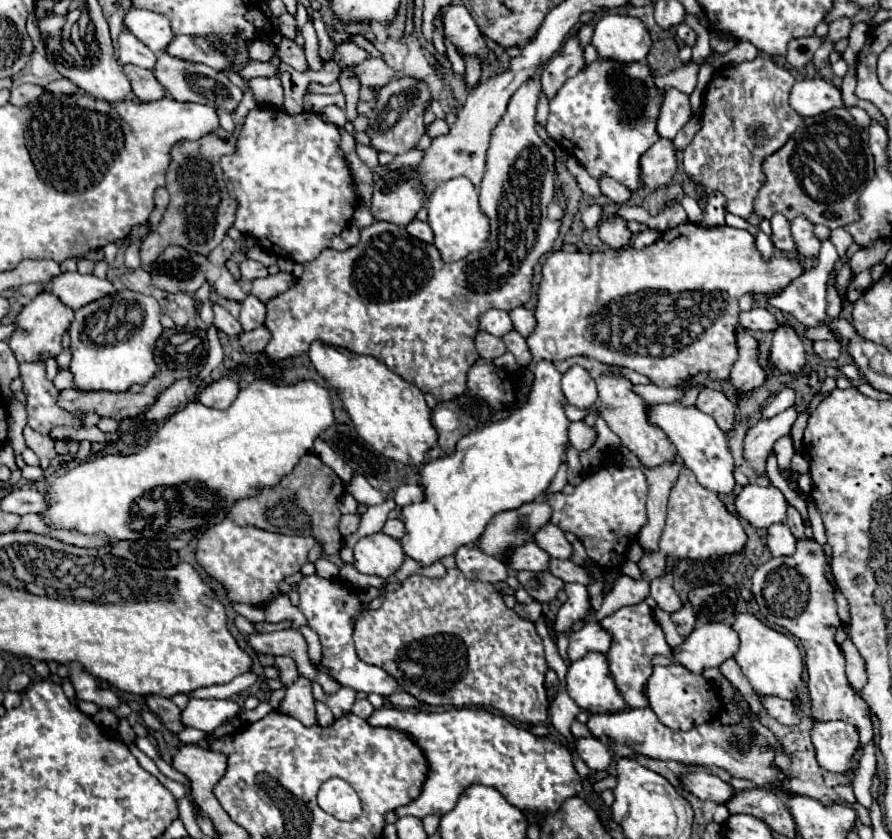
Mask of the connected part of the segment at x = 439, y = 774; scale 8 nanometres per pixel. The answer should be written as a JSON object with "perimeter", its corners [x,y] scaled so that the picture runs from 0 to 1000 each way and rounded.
{"perimeter":[[[518,843],[491,850],[464,847],[464,845],[422,845],[413,857],[422,867],[442,867],[462,876],[473,890],[482,919],[473,945],[462,957],[453,959],[455,971],[478,974],[507,967],[513,950],[527,936],[547,936],[558,940],[570,957],[585,964],[596,981],[614,969],[621,969],[632,952],[652,943],[652,928],[643,917],[639,895],[623,886],[621,878],[601,878],[594,871],[572,862],[565,855],[552,852],[543,845]]]}

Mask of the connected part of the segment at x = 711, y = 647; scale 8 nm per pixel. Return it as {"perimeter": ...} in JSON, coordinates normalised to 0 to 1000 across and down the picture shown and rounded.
{"perimeter":[[[789,743],[785,750],[780,747],[774,759],[762,769],[762,774],[756,774],[756,783],[742,783],[735,781],[731,785],[731,793],[749,793],[749,790],[762,790],[771,795],[774,800],[785,802],[794,795],[807,795],[814,785],[823,783],[827,776],[830,762],[827,754],[816,743]]]}

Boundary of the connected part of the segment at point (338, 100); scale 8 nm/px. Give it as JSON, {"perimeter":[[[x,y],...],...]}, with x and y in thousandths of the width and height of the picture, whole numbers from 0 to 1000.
{"perimeter":[[[383,110],[376,113],[357,113],[357,111],[341,111],[341,130],[343,132],[361,132],[365,125],[379,125],[383,131],[388,129],[387,116]]]}

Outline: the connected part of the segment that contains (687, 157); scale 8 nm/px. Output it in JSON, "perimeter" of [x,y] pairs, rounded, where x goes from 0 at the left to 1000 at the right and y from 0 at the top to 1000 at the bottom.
{"perimeter":[[[848,68],[845,73],[830,75],[825,80],[809,80],[800,85],[800,92],[789,113],[789,149],[776,166],[776,170],[767,178],[767,204],[774,213],[785,213],[794,230],[812,230],[816,237],[814,249],[823,256],[839,261],[845,254],[845,240],[850,235],[852,223],[859,211],[854,204],[854,194],[859,187],[870,182],[881,173],[886,161],[899,147],[899,139],[883,125],[883,113],[890,101],[890,92],[883,82],[872,80],[863,68]]]}

